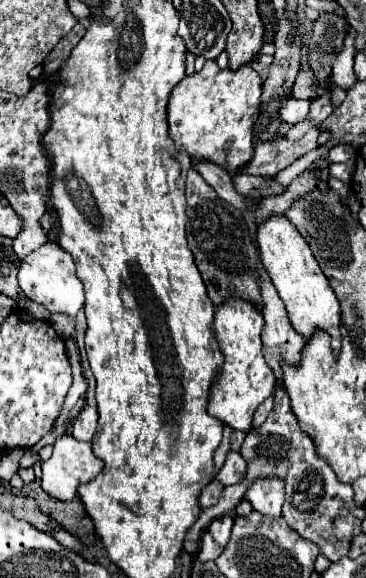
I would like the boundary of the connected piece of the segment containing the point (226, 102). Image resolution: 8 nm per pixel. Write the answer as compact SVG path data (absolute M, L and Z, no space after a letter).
M213 59L193 75L187 75L169 97L169 135L183 147L193 161L209 159L231 175L241 163L253 155L253 119L261 107L263 81L251 65L241 65L237 71L219 69Z

